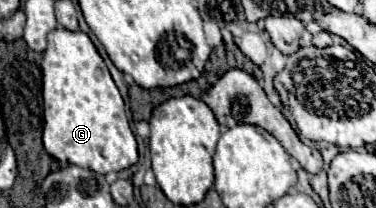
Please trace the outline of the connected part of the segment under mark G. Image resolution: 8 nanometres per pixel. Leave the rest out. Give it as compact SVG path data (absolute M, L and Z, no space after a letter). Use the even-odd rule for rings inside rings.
M57 27L43 53L43 145L59 163L73 163L95 173L123 171L137 163L137 141L125 115L125 103L111 73L83 31Z

